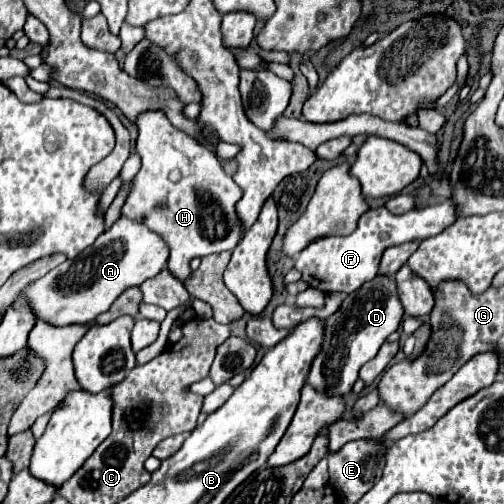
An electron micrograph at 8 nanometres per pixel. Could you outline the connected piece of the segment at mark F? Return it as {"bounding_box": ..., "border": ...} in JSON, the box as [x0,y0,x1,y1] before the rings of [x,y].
{"bounding_box":[295,201,455,293],"border":[[[443,201],[439,205],[429,205],[425,209],[413,209],[403,215],[393,215],[385,207],[369,209],[361,215],[357,229],[345,237],[327,237],[317,239],[317,243],[309,243],[305,251],[295,259],[295,269],[301,271],[303,281],[321,289],[323,293],[353,293],[363,283],[377,275],[379,259],[385,249],[397,247],[411,239],[427,239],[441,233],[447,225],[455,221],[455,207],[451,201]]]}

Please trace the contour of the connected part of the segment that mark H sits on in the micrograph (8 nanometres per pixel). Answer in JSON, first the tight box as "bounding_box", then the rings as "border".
{"bounding_box":[121,111,241,281],"border":[[[143,111],[137,115],[135,123],[139,129],[135,151],[141,157],[141,171],[131,181],[131,191],[121,207],[121,213],[133,221],[145,223],[145,227],[161,235],[169,247],[169,271],[185,281],[192,273],[189,261],[193,257],[231,251],[237,245],[241,237],[241,223],[235,215],[235,203],[241,199],[241,189],[233,183],[231,173],[221,167],[215,153],[209,147],[197,143],[197,139],[189,139],[189,135],[177,131],[165,113]]]}

